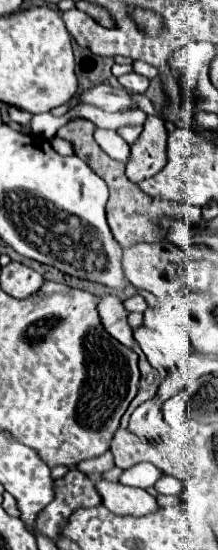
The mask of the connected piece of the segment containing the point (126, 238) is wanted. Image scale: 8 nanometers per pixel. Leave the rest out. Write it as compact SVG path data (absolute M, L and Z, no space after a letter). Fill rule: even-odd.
M84 119L70 121L64 127L60 127L56 135L66 139L68 143L72 143L76 157L86 161L90 165L90 169L106 181L108 191L110 191L110 197L108 197L108 203L106 203L106 219L108 219L108 227L110 227L114 239L122 247L130 247L130 245L136 245L136 243L162 241L164 239L162 231L158 231L158 227L156 227L156 221L160 217L186 219L186 223L200 223L202 221L200 207L196 207L196 205L190 205L190 203L170 203L170 201L164 201L164 199L146 197L146 193L124 175L124 163L108 157L98 147L98 143L94 141L94 125L90 121L84 121Z

